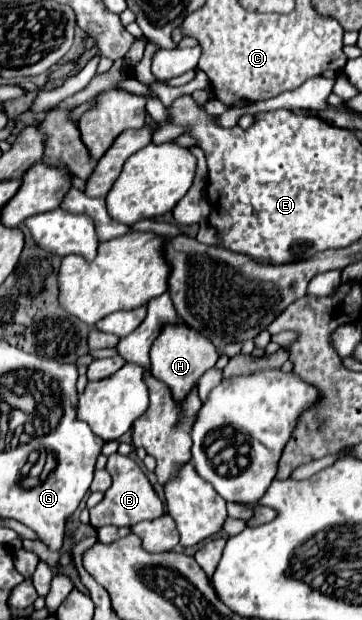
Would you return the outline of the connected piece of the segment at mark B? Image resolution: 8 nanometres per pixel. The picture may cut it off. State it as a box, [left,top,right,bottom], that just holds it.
[89,452,165,528]

